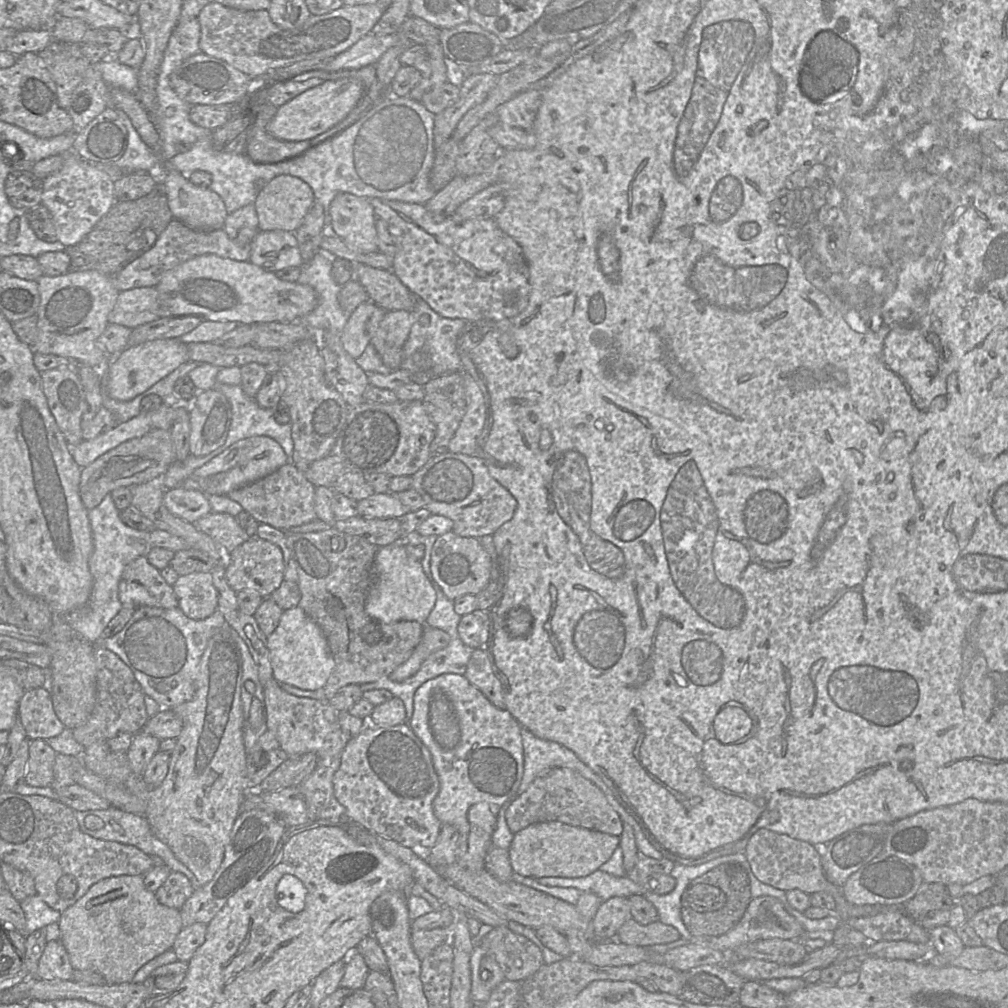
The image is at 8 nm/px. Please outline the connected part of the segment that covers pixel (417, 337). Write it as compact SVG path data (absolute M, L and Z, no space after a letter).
M418 299L411 312L411 329L404 345L403 357L409 357L414 352L430 355L430 369L435 375L459 372L462 364L457 352L457 340L467 324L464 319L445 318L433 311L423 300Z

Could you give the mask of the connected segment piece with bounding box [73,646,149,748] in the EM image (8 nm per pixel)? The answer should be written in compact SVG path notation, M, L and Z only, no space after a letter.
M104 646L94 648L96 661L96 704L88 721L73 729L75 740L84 748L97 741L108 741L120 733L135 735L144 728L149 716L145 707L145 693L131 669Z

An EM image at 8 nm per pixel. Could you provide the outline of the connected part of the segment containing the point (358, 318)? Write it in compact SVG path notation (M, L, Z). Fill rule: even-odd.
M369 299L361 303L349 316L348 321L341 332L341 341L344 350L352 358L358 358L370 343L367 332L367 323L376 305Z

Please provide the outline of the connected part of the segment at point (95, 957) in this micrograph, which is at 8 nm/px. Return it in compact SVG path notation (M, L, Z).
M143 875L113 876L93 884L89 890L61 913L60 940L66 948L74 970L91 970L101 974L106 985L128 983L138 969L151 959L170 950L183 928L179 909L161 904L155 892L144 885Z

